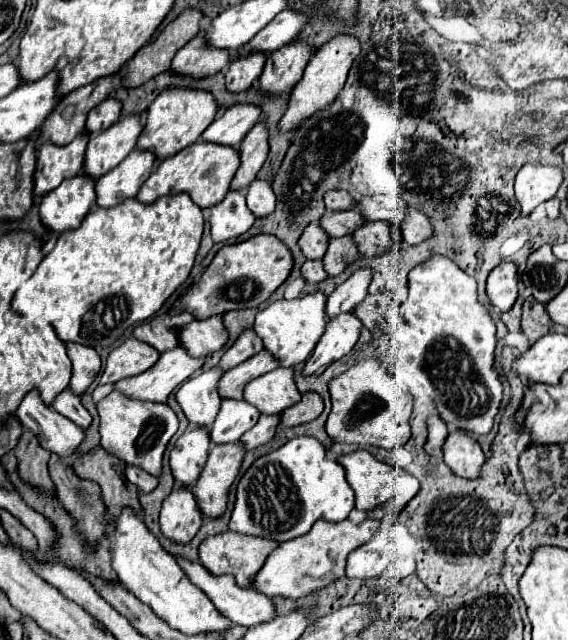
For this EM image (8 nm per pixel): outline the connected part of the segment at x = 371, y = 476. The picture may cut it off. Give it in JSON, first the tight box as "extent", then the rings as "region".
{"extent":[338,449,406,513],"region":[[[366,449],[348,453],[338,461],[346,469],[346,479],[356,493],[356,509],[366,513],[388,503],[400,489],[400,475],[406,475],[404,469],[378,461]]]}

